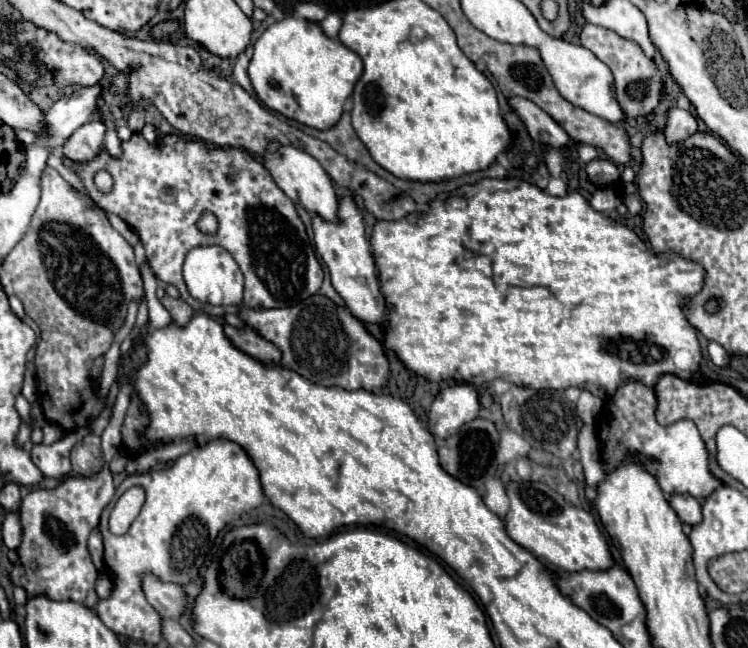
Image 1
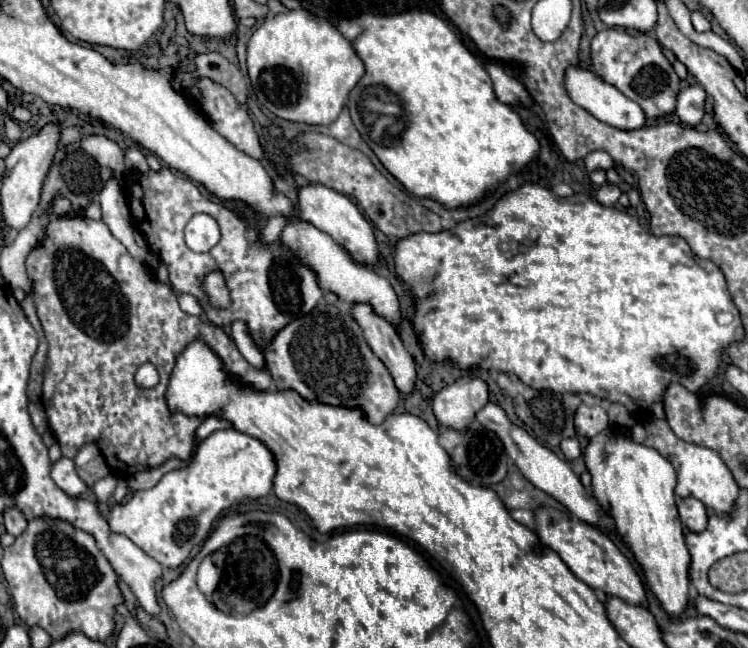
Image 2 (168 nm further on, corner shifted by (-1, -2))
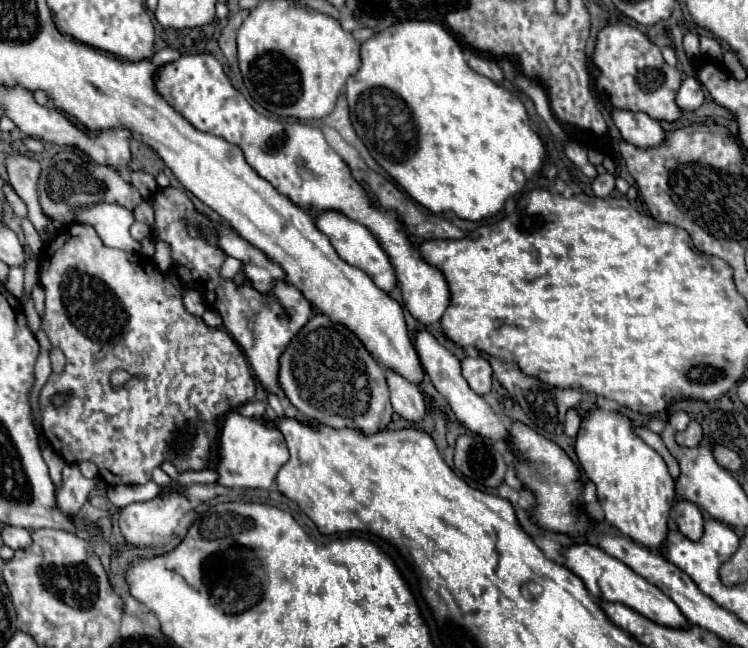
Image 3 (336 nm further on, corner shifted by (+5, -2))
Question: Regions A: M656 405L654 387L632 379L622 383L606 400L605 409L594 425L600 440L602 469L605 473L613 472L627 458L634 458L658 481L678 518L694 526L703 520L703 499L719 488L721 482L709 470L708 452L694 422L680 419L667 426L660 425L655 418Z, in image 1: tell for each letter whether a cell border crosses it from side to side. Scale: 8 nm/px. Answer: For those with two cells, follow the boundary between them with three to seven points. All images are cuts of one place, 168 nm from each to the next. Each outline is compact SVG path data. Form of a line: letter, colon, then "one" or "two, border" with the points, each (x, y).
A: two, border (668, 496), (672, 493), (689, 493), (701, 502)

